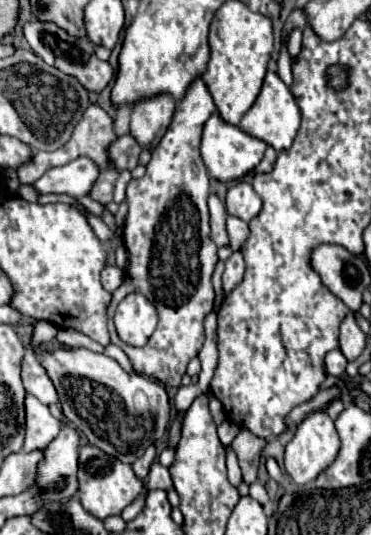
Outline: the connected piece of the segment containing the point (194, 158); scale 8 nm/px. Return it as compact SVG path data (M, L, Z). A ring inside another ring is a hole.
M195 79L181 103L177 103L173 121L151 153L147 171L141 179L131 179L127 185L129 213L123 225L123 243L129 253L129 265L121 287L113 293L107 309L111 343L119 345L133 369L149 375L167 387L179 387L187 363L203 345L203 321L213 309L215 291L211 275L217 259L217 245L209 239L209 175L199 155L203 123L215 111L213 97L205 83ZM129 293L141 293L153 301L159 311L159 323L147 345L131 347L117 337L113 327L113 311Z

